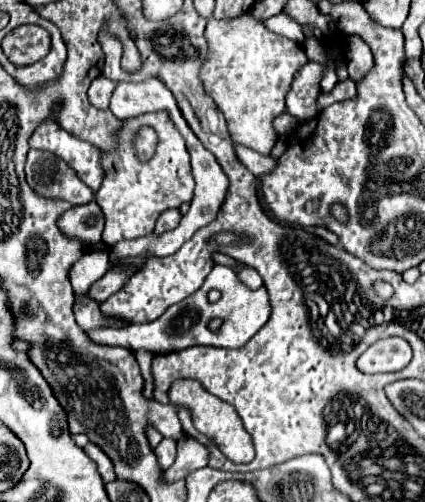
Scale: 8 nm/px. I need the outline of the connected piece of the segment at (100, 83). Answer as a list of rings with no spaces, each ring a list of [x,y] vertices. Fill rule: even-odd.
[[[99,75],[99,77],[91,83],[91,87],[89,87],[89,101],[91,101],[95,107],[99,107],[99,109],[107,109],[107,107],[109,107],[109,97],[111,97],[111,93],[113,93],[113,87],[115,87],[113,81],[109,81],[107,77]]]

